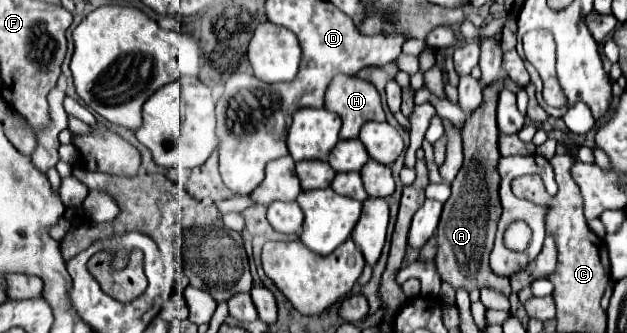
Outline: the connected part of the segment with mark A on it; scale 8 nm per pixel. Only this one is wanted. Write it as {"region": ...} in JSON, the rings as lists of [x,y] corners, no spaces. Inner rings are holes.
{"region":[[[484,87],[482,105],[466,119],[462,129],[464,143],[464,165],[452,181],[452,195],[444,203],[444,211],[436,231],[436,267],[442,281],[450,283],[454,289],[496,289],[502,295],[510,295],[510,279],[494,275],[488,265],[488,255],[494,245],[496,225],[500,219],[500,175],[496,171],[496,163],[500,159],[498,153],[498,125],[496,125],[496,101],[500,93],[498,87]]]}

